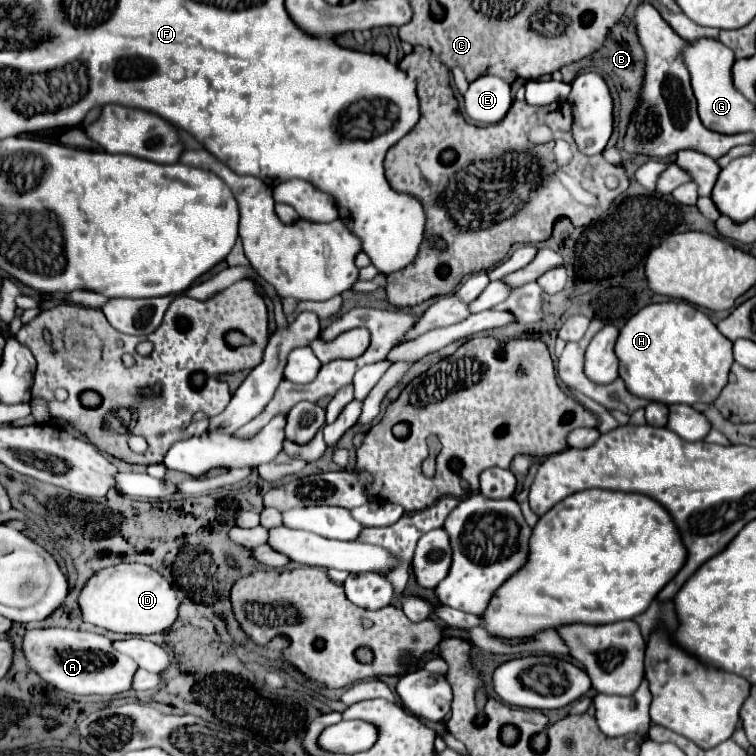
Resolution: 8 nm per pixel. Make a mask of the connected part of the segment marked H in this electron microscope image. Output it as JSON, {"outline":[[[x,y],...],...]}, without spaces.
{"outline":[[[660,302],[644,306],[640,312],[628,318],[628,322],[620,328],[614,352],[620,360],[620,378],[626,384],[626,390],[638,398],[662,404],[710,404],[718,398],[720,390],[728,382],[728,372],[734,362],[732,358],[732,342],[718,332],[718,328],[710,322],[710,318],[700,312],[696,306],[688,302]]]}

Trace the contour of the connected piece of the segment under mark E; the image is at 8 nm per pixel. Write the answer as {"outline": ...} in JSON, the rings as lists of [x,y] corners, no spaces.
{"outline":[[[482,76],[464,94],[464,110],[476,124],[500,122],[512,104],[510,84],[496,76]]]}

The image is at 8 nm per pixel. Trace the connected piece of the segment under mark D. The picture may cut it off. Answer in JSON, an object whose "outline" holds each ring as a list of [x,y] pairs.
{"outline":[[[118,564],[118,566],[108,566],[98,572],[94,572],[92,578],[86,580],[86,584],[80,590],[78,596],[78,606],[82,610],[82,622],[94,624],[98,628],[110,630],[110,632],[120,632],[120,634],[158,634],[164,632],[166,628],[172,626],[176,620],[176,610],[180,606],[178,594],[172,588],[168,580],[164,580],[156,570],[144,564]]]}

